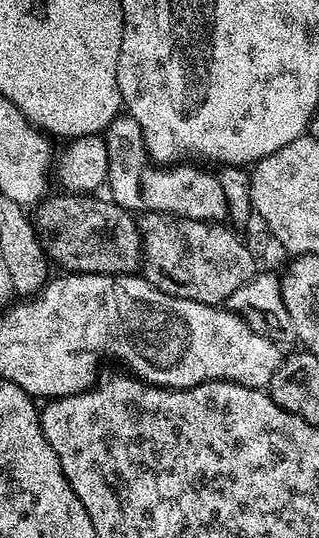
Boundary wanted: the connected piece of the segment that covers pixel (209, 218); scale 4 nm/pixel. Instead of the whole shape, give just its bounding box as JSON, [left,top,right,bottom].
[102,113,228,224]

